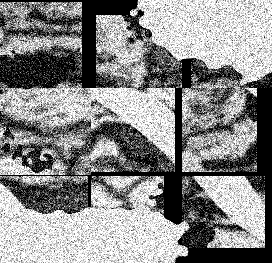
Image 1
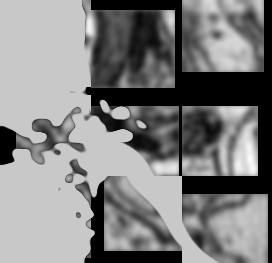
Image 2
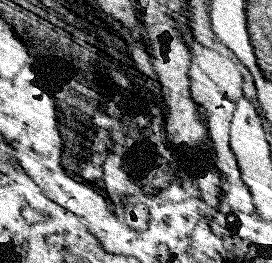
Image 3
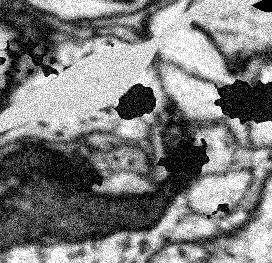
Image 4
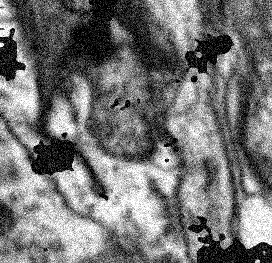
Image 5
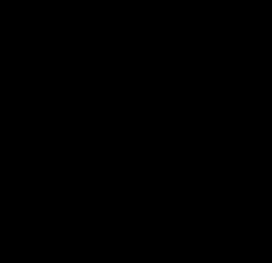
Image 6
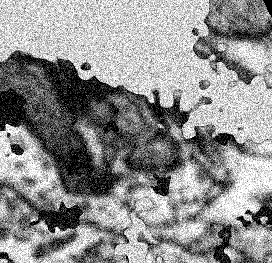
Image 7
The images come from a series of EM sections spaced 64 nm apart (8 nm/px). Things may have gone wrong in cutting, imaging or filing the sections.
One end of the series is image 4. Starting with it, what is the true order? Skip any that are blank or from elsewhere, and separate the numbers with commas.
4, 2, 7, 3, 1, 5

